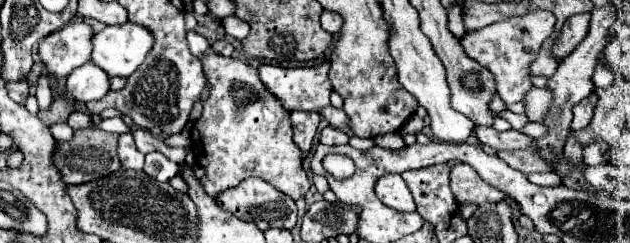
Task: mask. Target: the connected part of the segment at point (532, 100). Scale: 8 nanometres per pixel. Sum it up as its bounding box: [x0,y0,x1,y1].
[522,87,552,123]

